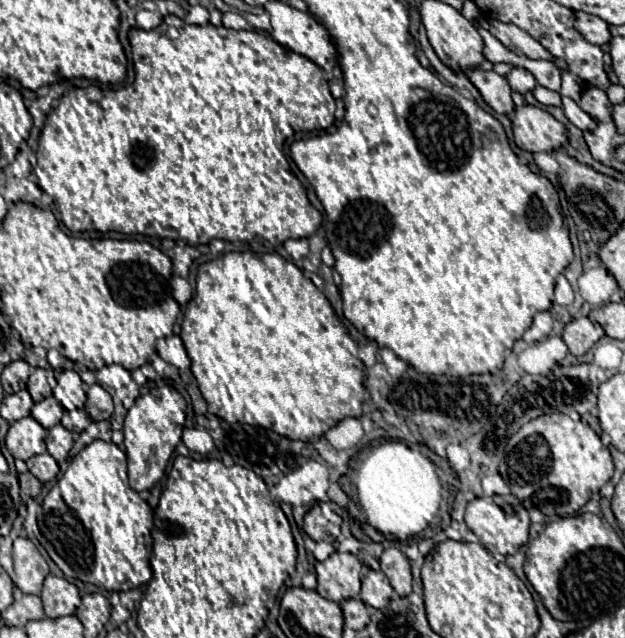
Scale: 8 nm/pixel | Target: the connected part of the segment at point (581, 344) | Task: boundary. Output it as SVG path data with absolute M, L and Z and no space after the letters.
M576 318L564 326L562 340L574 356L584 356L600 338L604 336L604 328L590 318Z

